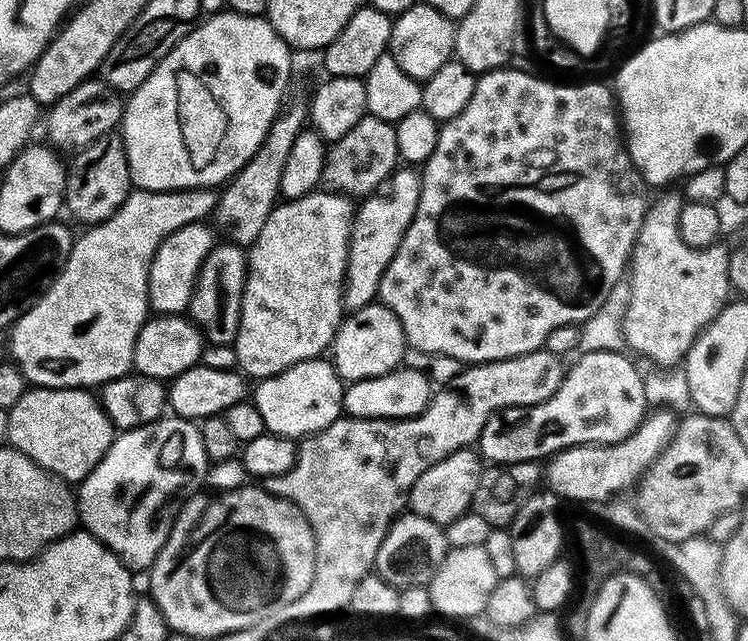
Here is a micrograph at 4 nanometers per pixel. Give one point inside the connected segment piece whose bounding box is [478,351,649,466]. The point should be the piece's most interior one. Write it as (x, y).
(600, 400)

